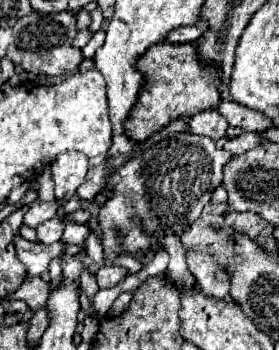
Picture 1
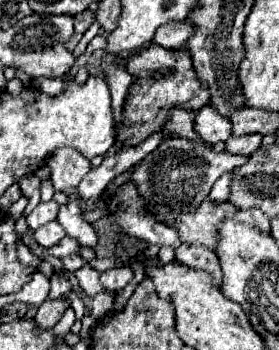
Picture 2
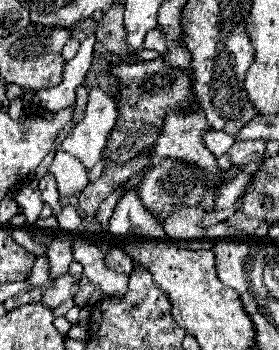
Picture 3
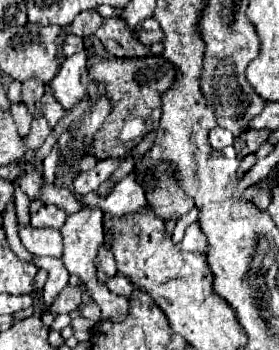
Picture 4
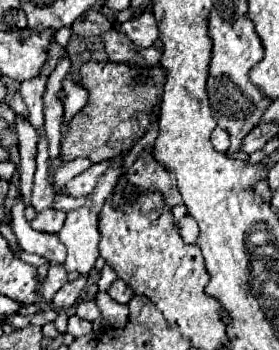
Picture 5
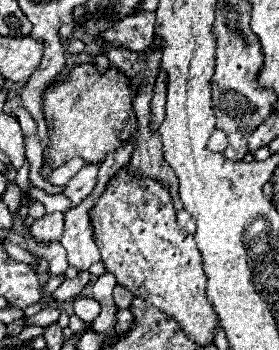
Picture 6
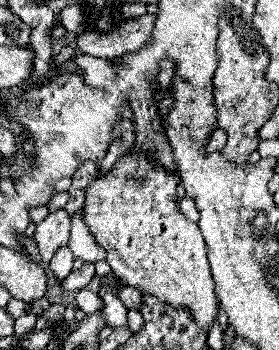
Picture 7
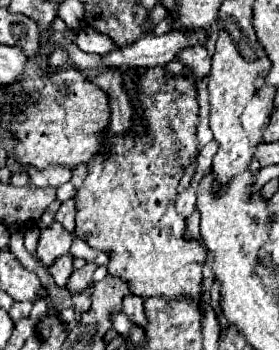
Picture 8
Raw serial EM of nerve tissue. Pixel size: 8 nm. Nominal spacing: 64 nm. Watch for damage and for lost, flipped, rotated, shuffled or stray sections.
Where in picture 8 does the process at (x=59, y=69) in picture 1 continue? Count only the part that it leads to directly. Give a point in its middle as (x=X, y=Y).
(x=7, y=64)

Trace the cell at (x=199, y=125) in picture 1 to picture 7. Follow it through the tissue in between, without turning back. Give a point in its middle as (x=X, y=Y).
(x=218, y=143)

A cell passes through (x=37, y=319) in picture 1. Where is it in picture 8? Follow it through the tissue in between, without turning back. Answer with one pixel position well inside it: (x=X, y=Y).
(x=78, y=282)

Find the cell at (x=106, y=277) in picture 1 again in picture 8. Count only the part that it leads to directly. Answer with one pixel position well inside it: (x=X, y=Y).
(x=132, y=307)

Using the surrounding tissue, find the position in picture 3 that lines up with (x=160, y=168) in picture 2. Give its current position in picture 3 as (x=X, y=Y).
(x=160, y=178)

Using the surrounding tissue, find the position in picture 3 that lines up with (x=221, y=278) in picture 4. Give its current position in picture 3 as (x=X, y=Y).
(x=221, y=264)

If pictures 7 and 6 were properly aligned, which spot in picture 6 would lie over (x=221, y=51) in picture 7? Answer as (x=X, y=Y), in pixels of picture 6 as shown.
(x=217, y=55)

